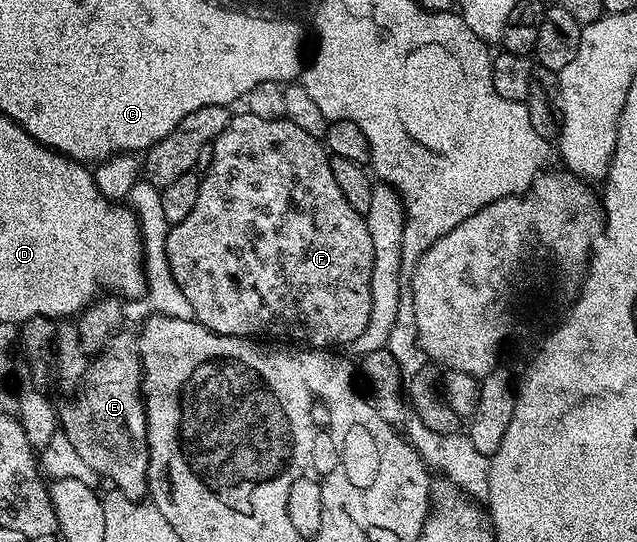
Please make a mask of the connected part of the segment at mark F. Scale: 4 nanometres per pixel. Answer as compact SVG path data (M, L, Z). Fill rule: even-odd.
M248 112L234 113L230 117L227 128L223 128L220 136L213 141L211 153L208 155L209 167L206 168L205 174L201 178L201 187L199 188L199 197L195 199L195 208L191 208L191 212L187 215L187 220L179 220L179 224L170 226L169 235L167 236L167 260L171 268L171 276L175 276L175 284L179 284L179 288L183 292L183 296L187 296L187 304L191 304L193 309L193 318L198 322L202 322L208 330L223 336L231 336L232 338L251 338L254 340L266 340L265 338L290 338L290 343L304 344L309 348L341 348L337 346L348 347L357 337L364 334L367 328L368 320L371 318L372 310L372 292L371 292L371 276L372 276L372 242L371 235L368 232L368 226L362 214L355 212L355 208L351 208L351 204L347 204L347 199L343 197L343 192L339 188L339 184L335 181L335 172L331 172L331 164L329 163L330 155L327 153L326 147L322 145L318 139L307 136L307 132L303 132L303 128L295 128L295 124L291 124L285 118L279 120L263 120L260 116L255 116Z

